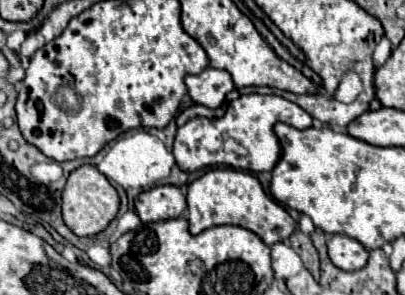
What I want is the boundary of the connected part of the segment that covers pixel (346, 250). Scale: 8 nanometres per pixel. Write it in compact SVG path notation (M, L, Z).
M333 234L327 242L327 250L331 262L341 270L359 270L367 264L369 258L367 248L345 234Z

